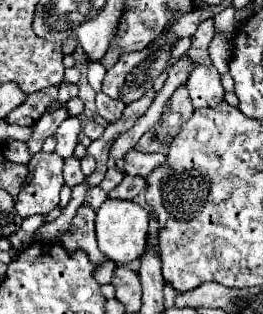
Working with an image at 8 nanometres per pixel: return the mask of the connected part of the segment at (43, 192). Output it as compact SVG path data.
M38 152L28 162L28 176L16 198L16 212L22 218L34 214L48 214L60 202L62 178L62 158L52 152Z

